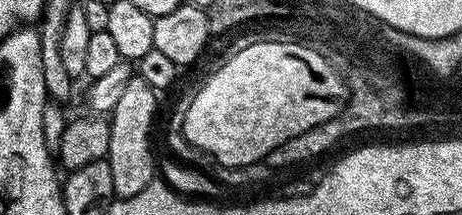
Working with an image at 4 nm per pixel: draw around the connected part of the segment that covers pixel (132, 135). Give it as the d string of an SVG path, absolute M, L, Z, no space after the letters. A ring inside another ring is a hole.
M131 76L120 103L109 114L110 152L108 160L112 167L112 187L115 198L140 195L144 187L156 179L154 153L150 150L150 128L154 125L154 112L158 109L159 94L140 76Z

